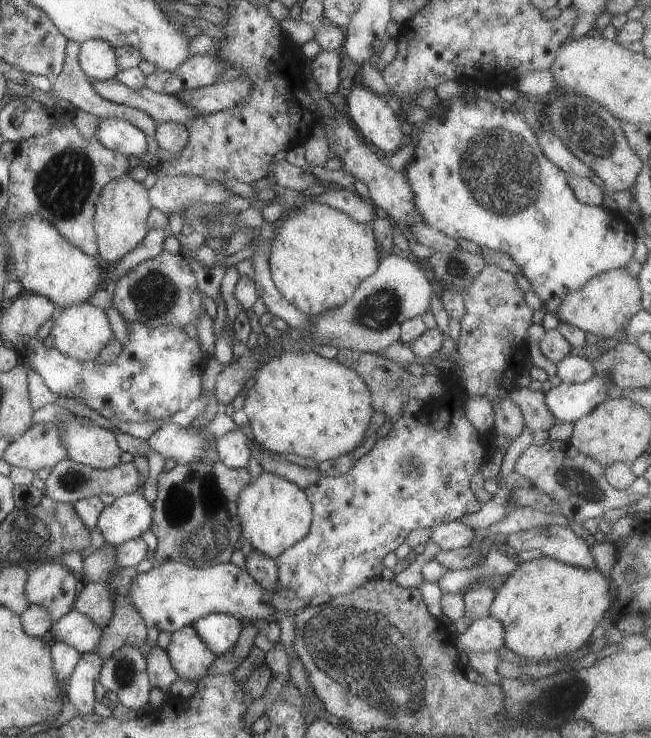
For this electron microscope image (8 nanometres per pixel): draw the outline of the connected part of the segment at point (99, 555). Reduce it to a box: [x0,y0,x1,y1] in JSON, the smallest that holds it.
[78,543,117,584]

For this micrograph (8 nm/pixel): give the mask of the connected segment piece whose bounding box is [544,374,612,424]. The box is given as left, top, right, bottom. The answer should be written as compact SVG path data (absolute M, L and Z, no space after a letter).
M593 375L583 384L565 384L551 387L544 394L547 408L557 421L571 422L585 416L596 404L608 398L607 388L612 384L604 375Z

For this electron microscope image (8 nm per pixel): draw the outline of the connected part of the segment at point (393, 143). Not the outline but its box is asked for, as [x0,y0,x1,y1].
[344,82,401,155]

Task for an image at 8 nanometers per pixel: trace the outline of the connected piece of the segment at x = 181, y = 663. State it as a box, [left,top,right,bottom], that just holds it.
[166,625,215,680]

